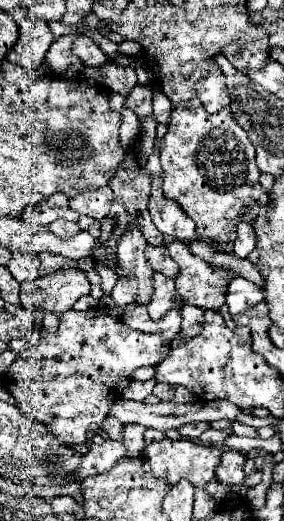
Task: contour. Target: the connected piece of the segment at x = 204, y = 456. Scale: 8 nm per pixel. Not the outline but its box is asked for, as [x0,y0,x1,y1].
[146,439,222,487]

